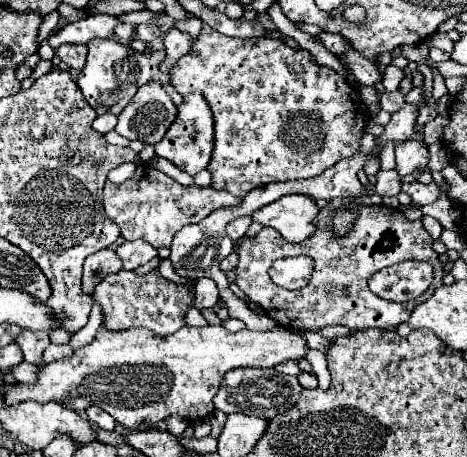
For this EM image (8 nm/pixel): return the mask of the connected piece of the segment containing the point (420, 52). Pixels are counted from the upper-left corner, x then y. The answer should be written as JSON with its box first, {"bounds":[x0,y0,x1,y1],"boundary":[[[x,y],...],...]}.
{"bounds":[391,43,429,65],"boundary":[[[418,43],[413,45],[404,45],[395,48],[391,55],[393,58],[404,57],[408,61],[414,61],[421,65],[429,58],[429,47],[425,43]]]}

